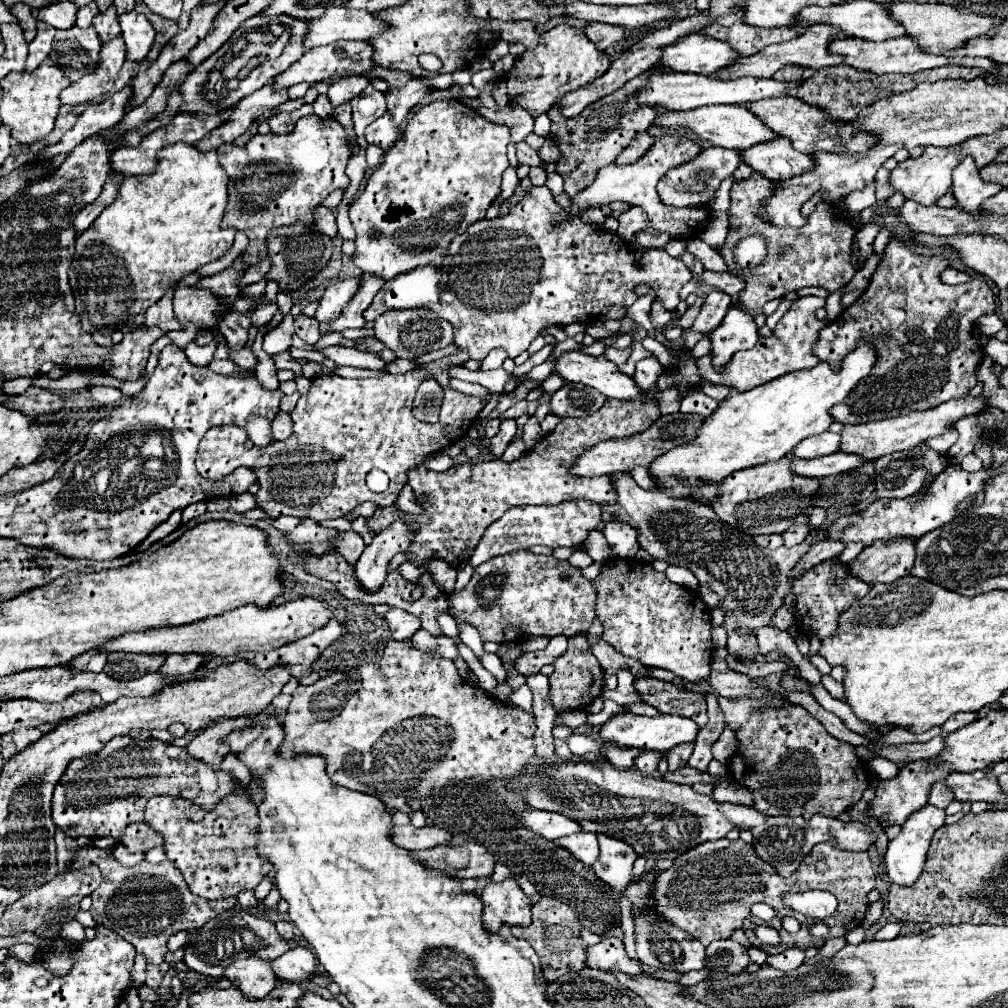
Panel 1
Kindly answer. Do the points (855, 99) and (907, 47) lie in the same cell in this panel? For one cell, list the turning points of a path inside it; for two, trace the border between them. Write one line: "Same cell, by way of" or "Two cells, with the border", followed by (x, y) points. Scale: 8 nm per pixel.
Two cells, with the border (854, 68), (857, 69), (857, 71), (870, 71), (871, 73), (879, 75), (896, 73), (909, 74), (914, 76)

